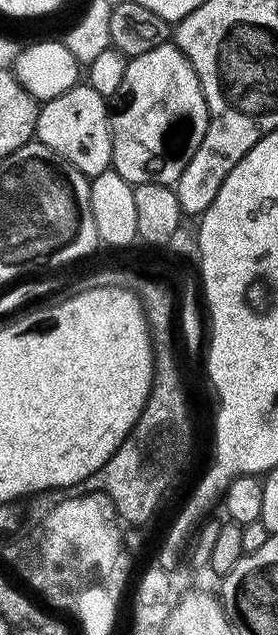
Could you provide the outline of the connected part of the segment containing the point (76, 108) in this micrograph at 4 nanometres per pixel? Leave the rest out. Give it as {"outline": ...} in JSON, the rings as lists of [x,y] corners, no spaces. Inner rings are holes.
{"outline":[[[79,84],[41,103],[38,111],[36,127],[37,141],[43,142],[52,152],[56,152],[64,160],[68,160],[81,174],[94,179],[105,170],[111,169],[112,136],[110,135],[111,115],[106,114],[107,99],[100,96],[89,84]]]}

